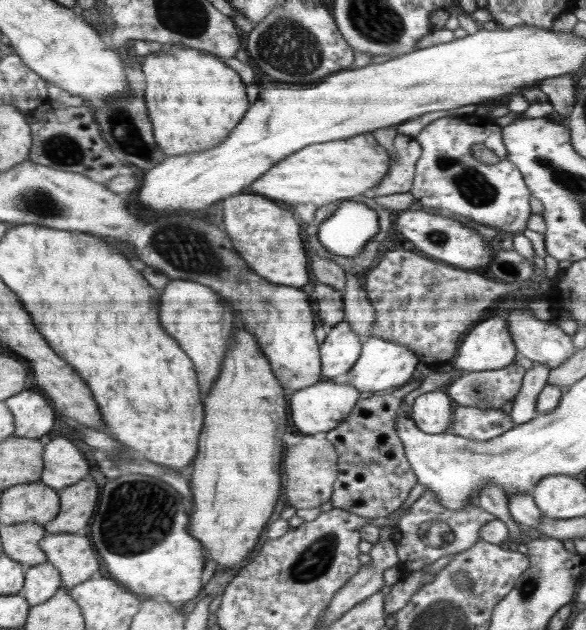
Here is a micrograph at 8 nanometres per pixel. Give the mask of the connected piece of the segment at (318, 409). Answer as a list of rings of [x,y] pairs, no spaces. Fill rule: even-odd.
[[[335,380],[318,381],[312,386],[292,392],[290,410],[292,422],[303,435],[324,435],[339,426],[360,399],[360,391],[352,384],[336,384]]]

